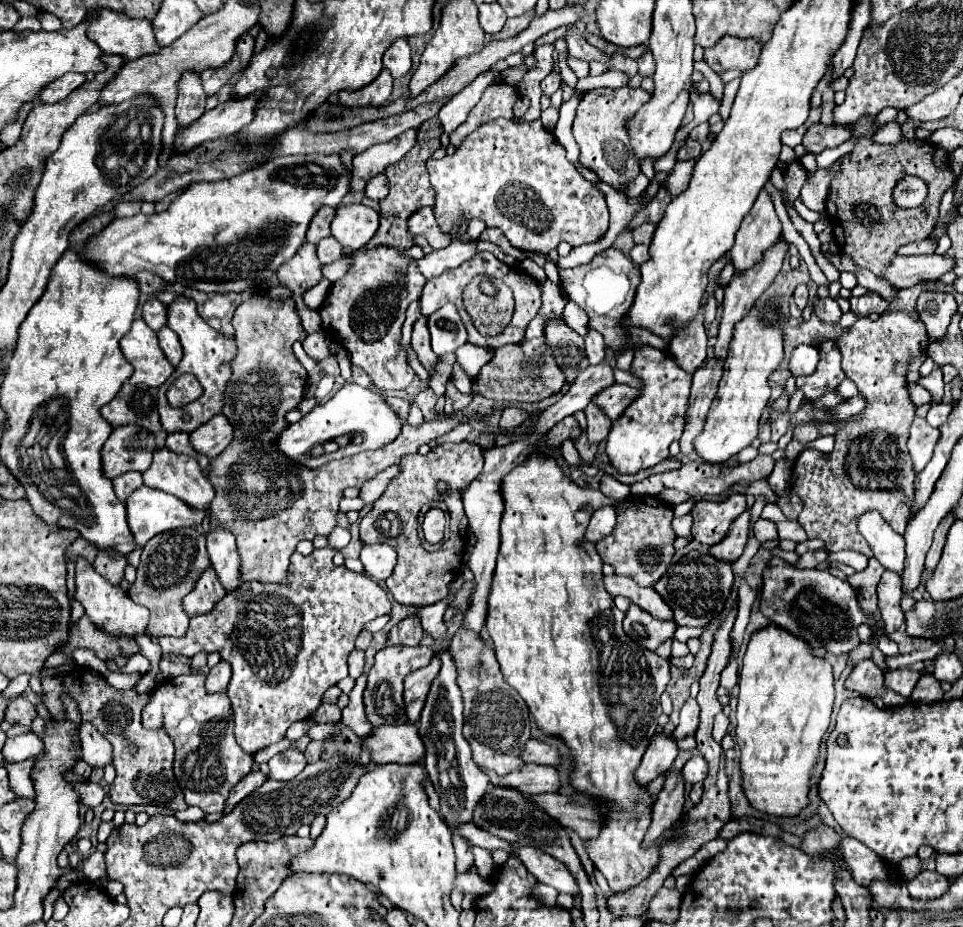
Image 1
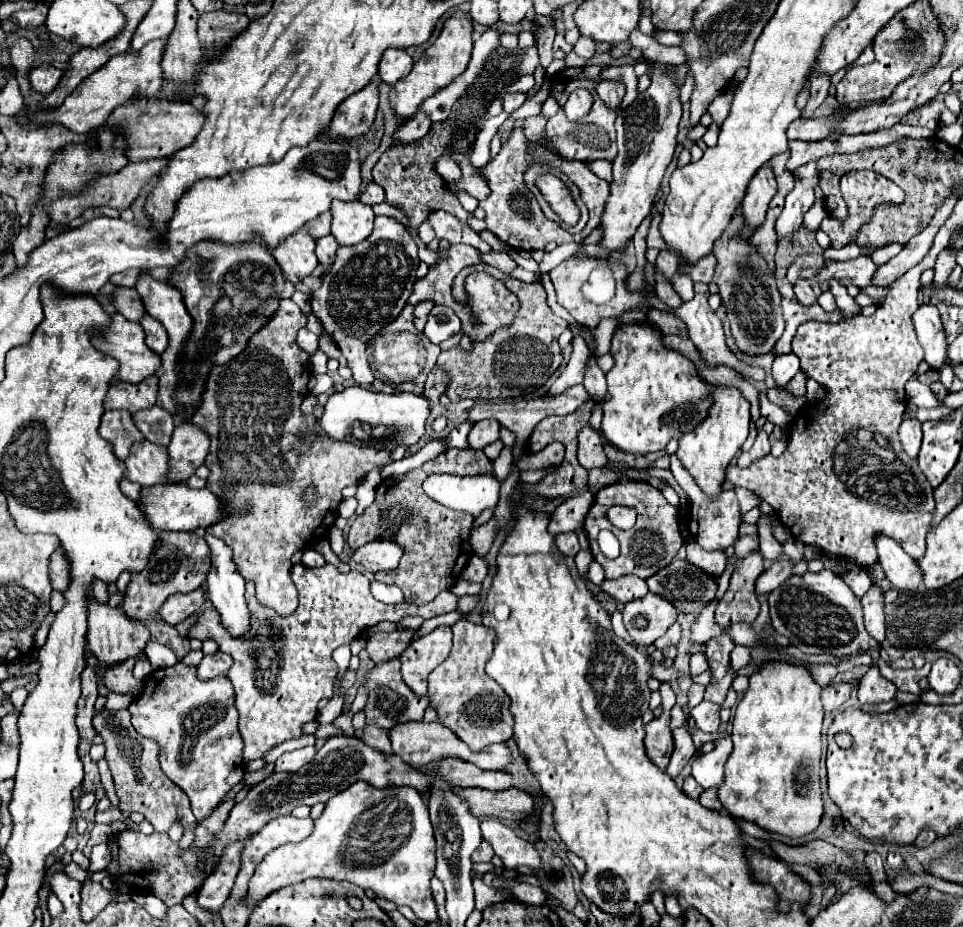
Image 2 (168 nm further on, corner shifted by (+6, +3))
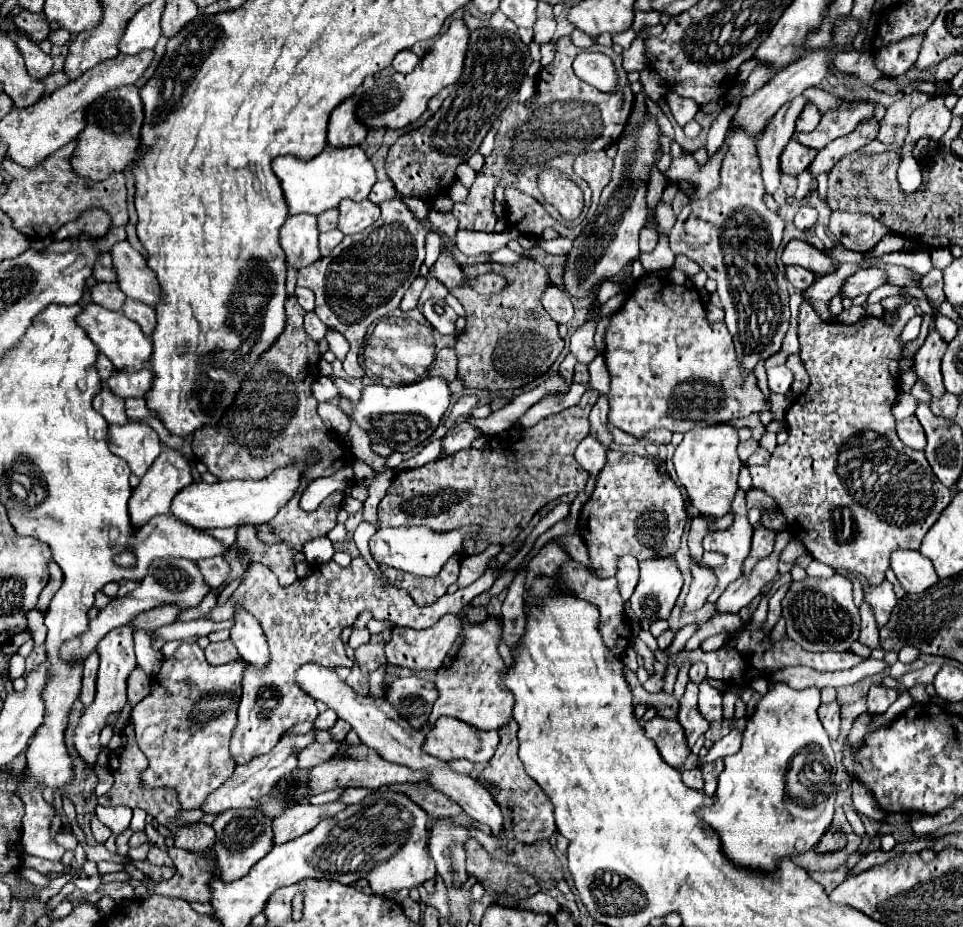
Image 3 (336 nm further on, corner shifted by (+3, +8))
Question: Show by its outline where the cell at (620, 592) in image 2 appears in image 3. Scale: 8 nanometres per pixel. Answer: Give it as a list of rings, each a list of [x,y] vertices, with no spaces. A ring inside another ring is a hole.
[[[622,555],[618,559],[618,565],[616,565],[616,579],[618,579],[618,587],[620,587],[620,595],[624,599],[630,599],[636,583],[638,583],[638,561],[636,557],[632,555]]]

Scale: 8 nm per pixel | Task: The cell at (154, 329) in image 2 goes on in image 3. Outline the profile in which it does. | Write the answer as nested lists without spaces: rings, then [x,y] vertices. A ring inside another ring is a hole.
[[[126,299],[124,305],[122,305],[122,313],[130,321],[138,323],[146,337],[152,335],[152,325],[156,323],[156,313],[154,313],[152,307],[148,307],[148,305],[144,305],[142,301],[136,301],[136,299]]]

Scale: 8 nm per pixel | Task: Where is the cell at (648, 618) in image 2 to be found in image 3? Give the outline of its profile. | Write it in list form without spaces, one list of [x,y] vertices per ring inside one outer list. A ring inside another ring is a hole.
[[[656,557],[640,563],[640,579],[630,597],[630,609],[642,623],[666,619],[682,589],[682,573],[674,557]]]

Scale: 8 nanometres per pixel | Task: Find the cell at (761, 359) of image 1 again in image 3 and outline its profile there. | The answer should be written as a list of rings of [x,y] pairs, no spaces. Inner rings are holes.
[[[716,425],[716,427],[704,427],[704,429],[692,429],[684,433],[682,443],[676,447],[674,453],[674,469],[678,473],[678,479],[682,487],[686,489],[686,495],[690,503],[700,511],[700,515],[708,515],[714,519],[724,517],[730,507],[732,499],[738,491],[738,471],[742,467],[738,453],[738,429],[730,425]]]

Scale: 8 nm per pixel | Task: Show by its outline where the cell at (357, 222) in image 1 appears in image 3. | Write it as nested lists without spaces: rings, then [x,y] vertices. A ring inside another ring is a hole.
[[[344,199],[338,209],[340,209],[338,229],[344,235],[354,235],[354,233],[364,231],[380,217],[380,207],[368,199],[360,201],[360,203],[356,203],[352,199]]]

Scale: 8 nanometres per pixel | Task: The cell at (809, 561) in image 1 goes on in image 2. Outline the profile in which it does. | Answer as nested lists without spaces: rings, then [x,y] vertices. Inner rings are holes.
[[[779,558],[773,562],[773,566],[769,570],[765,570],[755,584],[755,592],[757,594],[767,594],[771,590],[775,590],[777,586],[781,586],[789,576],[793,576],[793,568],[795,562],[787,560],[787,558]]]

